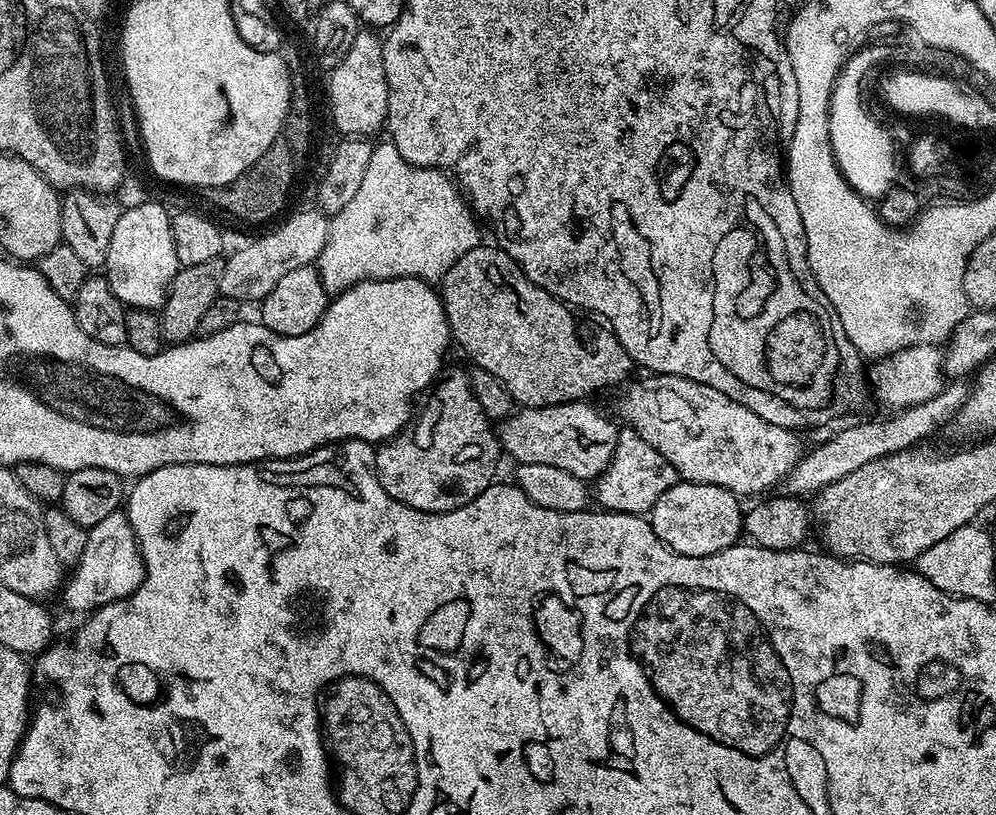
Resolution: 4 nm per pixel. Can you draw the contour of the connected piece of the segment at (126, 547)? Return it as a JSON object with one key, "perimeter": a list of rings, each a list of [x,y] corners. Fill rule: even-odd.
{"perimeter":[[[116,511],[110,514],[110,518],[102,518],[98,526],[88,529],[86,538],[86,550],[82,550],[82,558],[76,563],[76,567],[71,569],[69,578],[63,585],[64,604],[72,612],[84,612],[91,614],[97,608],[112,604],[115,600],[124,600],[131,592],[136,592],[138,586],[144,580],[144,559],[138,555],[136,547],[136,535],[128,524],[127,515],[123,511]]]}

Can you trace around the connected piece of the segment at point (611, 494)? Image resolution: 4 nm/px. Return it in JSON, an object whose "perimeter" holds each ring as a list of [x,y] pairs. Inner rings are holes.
{"perimeter":[[[624,426],[619,429],[616,450],[608,469],[595,481],[594,500],[606,512],[629,512],[639,516],[651,512],[658,498],[662,497],[678,481],[674,466],[642,439],[633,428]]]}

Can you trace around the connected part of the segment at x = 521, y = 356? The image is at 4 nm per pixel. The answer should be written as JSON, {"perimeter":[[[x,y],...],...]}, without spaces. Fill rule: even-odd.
{"perimeter":[[[481,242],[474,250],[466,250],[442,277],[442,301],[448,319],[451,339],[486,374],[494,374],[506,386],[517,405],[526,408],[545,408],[551,404],[584,402],[603,388],[623,385],[634,371],[630,354],[611,334],[600,336],[596,344],[584,345],[576,329],[573,309],[556,296],[524,277],[524,271],[498,246]]]}

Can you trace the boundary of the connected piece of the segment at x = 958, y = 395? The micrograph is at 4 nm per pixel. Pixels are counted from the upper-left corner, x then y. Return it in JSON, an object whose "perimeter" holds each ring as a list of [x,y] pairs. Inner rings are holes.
{"perimeter":[[[953,379],[945,383],[943,391],[934,399],[917,404],[915,408],[901,411],[897,415],[900,416],[897,420],[888,420],[885,424],[858,424],[840,431],[830,440],[818,445],[810,456],[805,455],[800,458],[795,470],[782,482],[783,493],[797,498],[811,497],[826,485],[849,476],[867,462],[919,445],[925,441],[922,439],[938,431],[943,424],[951,425],[955,421],[958,410],[962,410],[970,393],[969,386],[964,384],[966,383],[963,379]]]}

